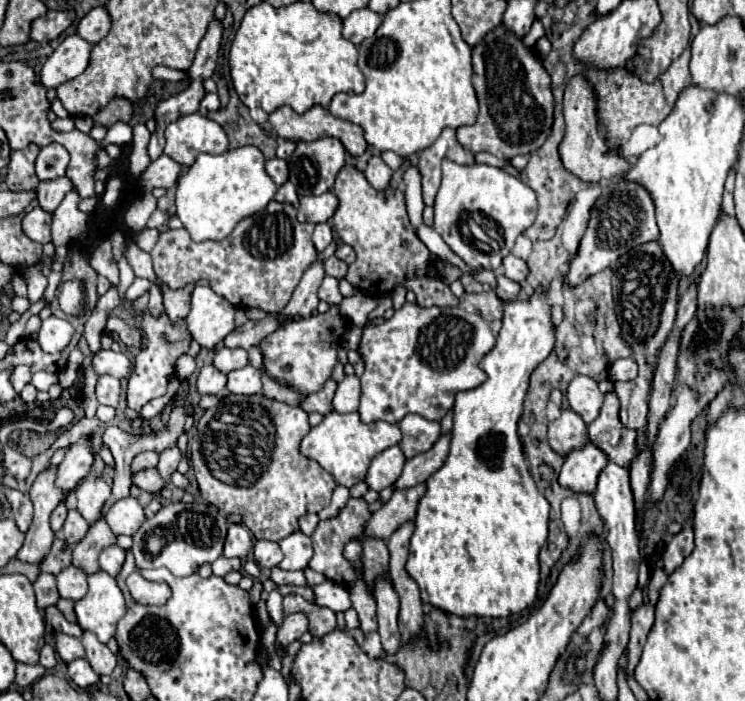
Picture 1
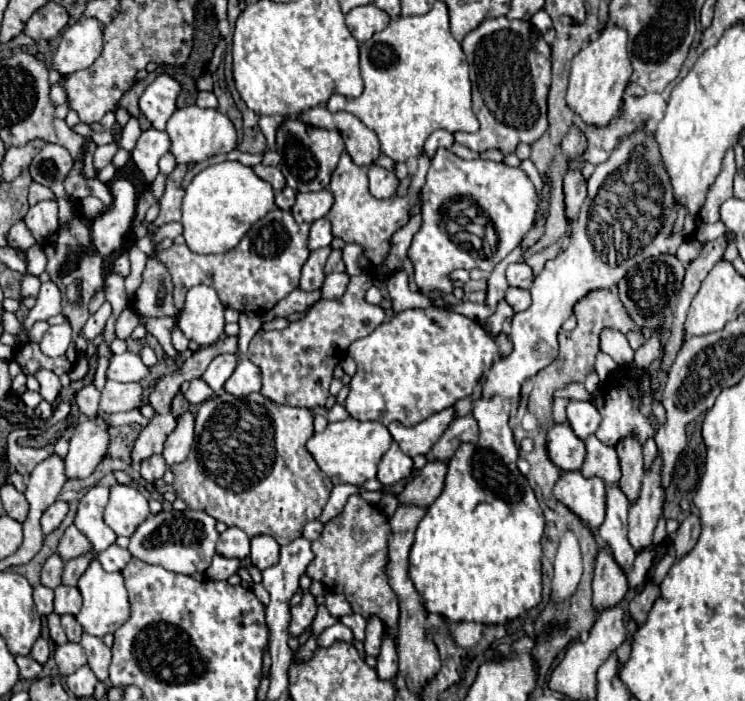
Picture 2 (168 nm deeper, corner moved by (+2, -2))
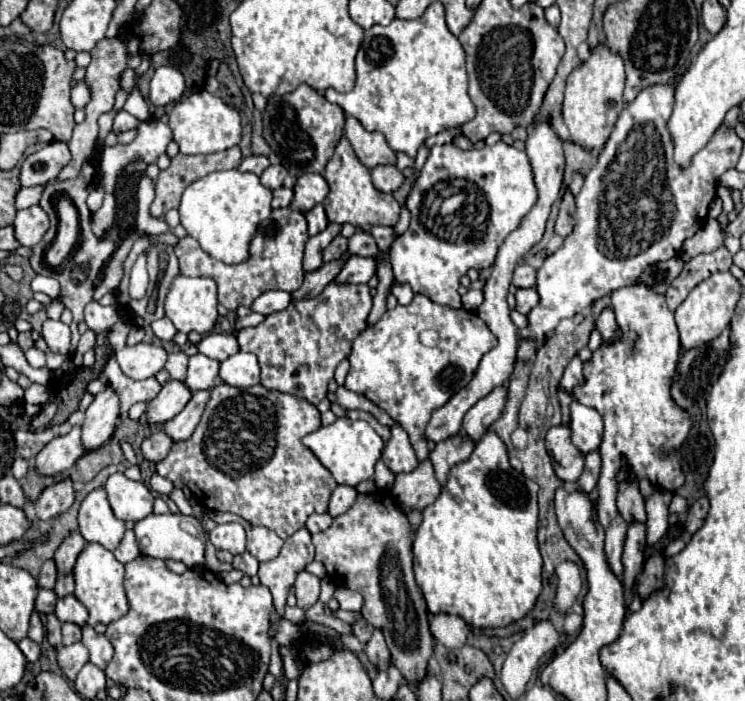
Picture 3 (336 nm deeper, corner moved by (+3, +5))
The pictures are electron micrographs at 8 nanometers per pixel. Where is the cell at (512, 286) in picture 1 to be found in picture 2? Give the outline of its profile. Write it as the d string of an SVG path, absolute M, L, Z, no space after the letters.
M507 288L507 294L505 294L505 302L515 310L525 310L531 306L531 296L529 296L529 290L523 290L523 288Z

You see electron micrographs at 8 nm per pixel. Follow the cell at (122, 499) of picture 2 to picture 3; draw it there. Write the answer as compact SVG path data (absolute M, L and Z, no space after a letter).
M114 473L108 477L104 489L118 519L140 521L152 513L154 497L142 481L132 481L122 473Z

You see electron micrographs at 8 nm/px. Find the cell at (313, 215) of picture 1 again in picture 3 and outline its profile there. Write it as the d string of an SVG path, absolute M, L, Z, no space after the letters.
M306 173L306 175L298 177L293 191L294 197L290 208L306 213L306 211L310 211L314 205L318 205L318 203L324 201L324 197L328 195L328 183L326 183L326 179L324 179L322 175L318 175L318 173Z

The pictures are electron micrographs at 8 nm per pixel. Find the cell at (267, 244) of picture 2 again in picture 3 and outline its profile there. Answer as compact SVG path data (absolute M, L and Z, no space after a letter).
M274 209L270 217L262 221L262 225L258 227L254 241L250 243L250 259L242 265L226 265L222 261L216 261L192 237L180 239L180 243L174 249L180 261L182 275L214 279L218 285L218 301L226 309L236 309L238 305L250 307L258 295L270 289L280 289L288 293L296 291L304 281L302 255L306 241L308 241L308 225L304 215L292 209Z

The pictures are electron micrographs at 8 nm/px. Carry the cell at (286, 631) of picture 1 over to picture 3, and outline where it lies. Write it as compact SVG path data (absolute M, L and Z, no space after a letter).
M308 571L298 573L296 583L294 583L294 593L300 607L306 607L306 609L312 607L320 595L320 579Z

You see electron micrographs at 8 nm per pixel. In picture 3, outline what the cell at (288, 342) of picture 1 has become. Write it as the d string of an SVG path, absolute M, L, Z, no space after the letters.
M330 283L312 299L292 299L282 311L270 313L260 325L242 329L238 343L244 351L258 357L262 369L262 385L282 393L290 393L318 405L334 377L334 369L350 355L352 341L366 329L366 317L372 309L368 285Z

